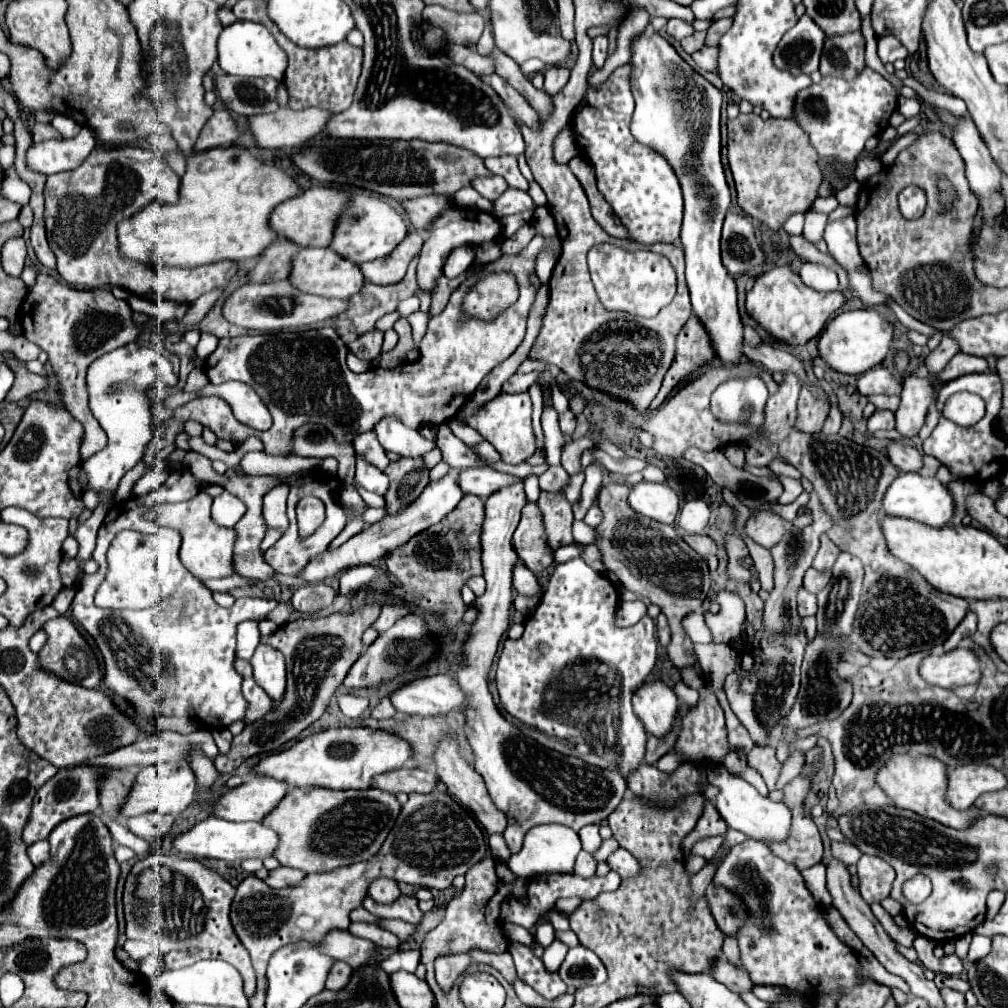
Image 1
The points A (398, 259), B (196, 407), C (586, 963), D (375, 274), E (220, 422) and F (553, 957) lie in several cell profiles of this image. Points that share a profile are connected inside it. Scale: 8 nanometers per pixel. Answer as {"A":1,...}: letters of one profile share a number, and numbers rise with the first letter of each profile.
{"A":1,"B":2,"C":3,"D":1,"E":2,"F":4}

